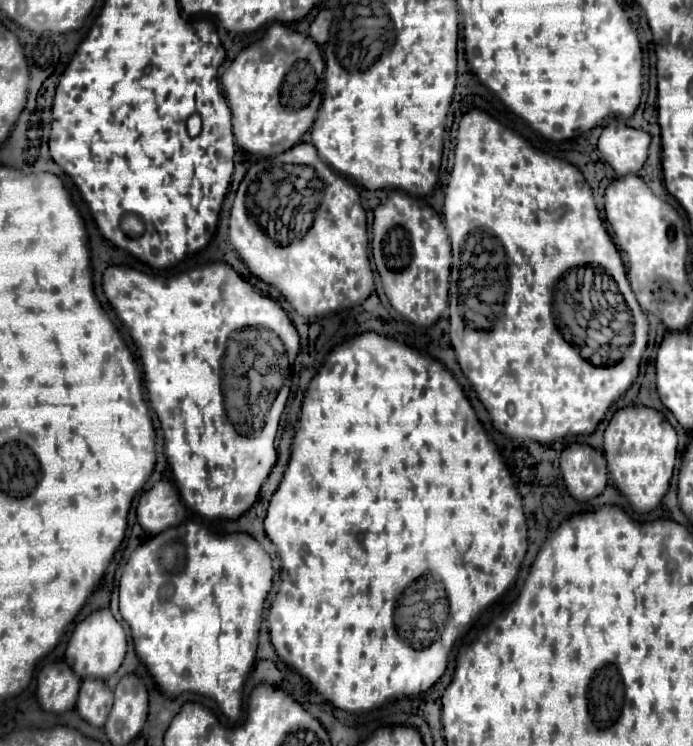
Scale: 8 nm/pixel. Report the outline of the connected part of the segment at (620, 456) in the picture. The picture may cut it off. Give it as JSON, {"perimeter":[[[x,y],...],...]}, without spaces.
{"perimeter":[[[628,406],[618,410],[604,432],[604,458],[612,484],[628,498],[638,514],[656,510],[662,496],[668,492],[676,462],[676,432],[664,416],[652,408]]]}

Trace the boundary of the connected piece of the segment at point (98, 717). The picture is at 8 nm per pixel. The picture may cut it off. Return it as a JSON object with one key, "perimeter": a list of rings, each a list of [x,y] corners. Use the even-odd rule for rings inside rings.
{"perimeter":[[[84,680],[78,694],[76,710],[82,720],[86,720],[92,726],[102,728],[106,724],[106,718],[112,710],[114,694],[106,688],[100,680]]]}

